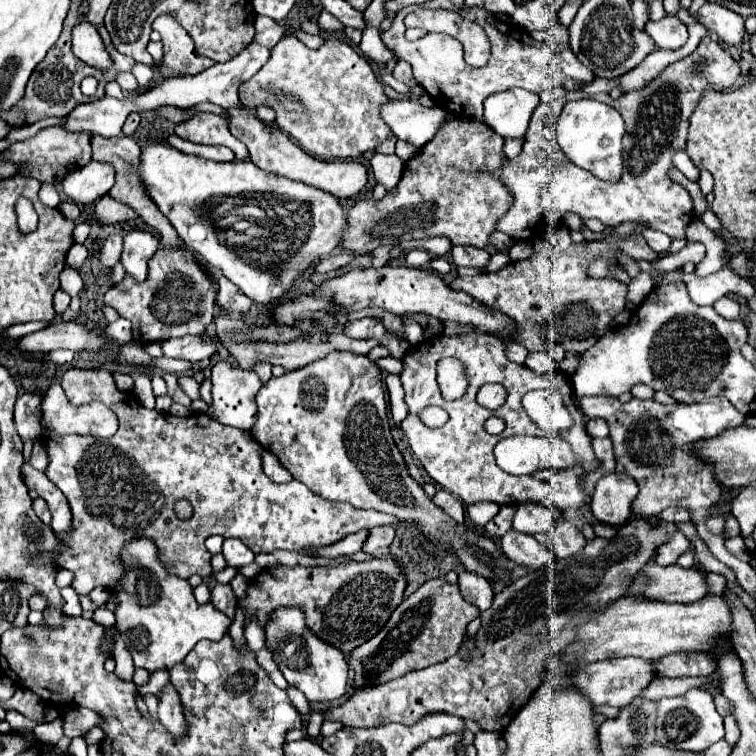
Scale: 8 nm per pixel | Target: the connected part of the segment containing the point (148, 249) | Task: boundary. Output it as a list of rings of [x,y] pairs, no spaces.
[[[131,230],[125,236],[121,262],[125,270],[135,280],[141,282],[147,276],[147,262],[157,250],[159,250],[159,238],[155,234],[151,234],[149,230]]]

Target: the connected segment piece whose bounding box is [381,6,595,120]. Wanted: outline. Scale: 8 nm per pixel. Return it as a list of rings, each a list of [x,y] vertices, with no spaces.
[[[412,6],[401,9],[393,20],[393,26],[389,30],[381,32],[381,40],[385,42],[387,48],[395,52],[399,60],[405,60],[413,66],[413,76],[419,82],[419,86],[425,88],[425,92],[439,102],[441,108],[449,110],[453,116],[463,116],[463,118],[479,118],[481,120],[481,110],[483,102],[487,96],[499,92],[499,90],[509,90],[509,88],[525,88],[529,92],[543,92],[543,90],[553,90],[559,88],[563,78],[575,78],[579,82],[591,82],[595,78],[585,64],[577,60],[573,50],[567,46],[555,46],[555,44],[545,44],[533,40],[527,32],[521,32],[521,38],[513,38],[505,32],[499,30],[499,22],[491,12],[485,8],[467,7],[461,10],[461,14],[468,20],[481,24],[489,40],[491,40],[491,58],[485,66],[481,68],[469,68],[463,60],[463,46],[445,36],[445,34],[427,34],[425,38],[417,42],[409,42],[405,38],[404,18],[411,12]]]

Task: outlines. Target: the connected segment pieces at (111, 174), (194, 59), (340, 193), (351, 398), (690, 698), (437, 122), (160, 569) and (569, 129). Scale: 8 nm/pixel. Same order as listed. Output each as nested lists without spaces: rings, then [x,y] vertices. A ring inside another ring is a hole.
[[[91,160],[85,168],[77,168],[63,178],[63,192],[81,204],[91,204],[105,196],[115,184],[115,168],[107,162]]]
[[[169,14],[159,16],[153,22],[153,30],[161,34],[161,42],[165,46],[165,56],[161,62],[161,72],[165,76],[179,76],[179,74],[199,74],[201,70],[207,70],[215,62],[207,56],[201,56],[195,50],[195,44],[191,36],[185,32],[185,28]]]
[[[229,108],[227,110],[227,126],[233,132],[233,136],[239,138],[249,148],[251,162],[265,172],[275,172],[279,176],[305,182],[309,186],[331,192],[337,198],[351,198],[359,190],[363,190],[363,186],[367,184],[367,168],[361,162],[355,162],[355,160],[325,162],[325,160],[313,158],[303,148],[299,148],[289,136],[285,136],[285,132],[281,132],[277,126],[267,126],[263,120],[259,120],[253,110]]]
[[[331,352],[325,360],[279,378],[271,376],[257,392],[257,422],[251,436],[317,496],[393,514],[415,526],[431,544],[451,552],[465,570],[501,584],[501,588],[513,582],[513,562],[499,546],[491,538],[475,534],[469,526],[449,520],[409,474],[391,436],[381,372],[367,356]]]
[[[691,688],[685,692],[685,696],[675,696],[675,698],[665,698],[657,700],[657,742],[667,748],[679,748],[679,750],[689,750],[689,752],[705,752],[711,744],[723,740],[725,728],[723,728],[723,718],[717,712],[713,704],[713,694],[707,688]]]
[[[391,100],[381,108],[381,116],[397,138],[413,144],[415,148],[423,148],[429,140],[433,140],[447,122],[447,112],[439,106],[425,108],[413,100]]]
[[[131,540],[125,544],[121,558],[125,566],[131,564],[131,570],[129,576],[125,574],[123,586],[115,590],[119,602],[115,616],[127,650],[133,654],[135,668],[145,668],[149,672],[171,670],[185,660],[199,640],[221,640],[227,634],[231,626],[229,616],[211,602],[197,604],[189,582],[167,574],[165,564],[157,560],[157,546],[153,540]]]
[[[581,98],[581,100],[571,100],[565,104],[559,122],[557,122],[557,140],[565,156],[589,170],[598,178],[611,183],[618,182],[624,168],[623,143],[622,138],[625,134],[625,123],[621,114],[597,100],[591,98]]]

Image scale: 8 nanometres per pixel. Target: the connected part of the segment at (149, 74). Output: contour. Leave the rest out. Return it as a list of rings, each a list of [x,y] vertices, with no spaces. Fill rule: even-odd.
[[[135,64],[133,76],[137,78],[137,82],[139,82],[143,88],[147,88],[147,86],[151,84],[151,80],[153,80],[153,70],[151,70],[149,66],[145,66],[145,64]]]

